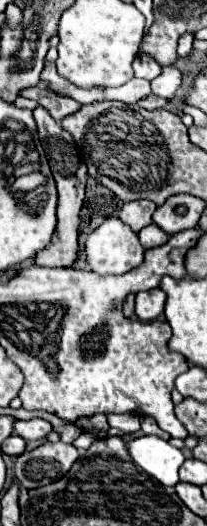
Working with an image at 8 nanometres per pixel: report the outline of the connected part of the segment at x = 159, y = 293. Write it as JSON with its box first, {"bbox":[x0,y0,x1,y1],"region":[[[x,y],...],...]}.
{"bbox":[135,288,165,320],"region":[[[153,288],[147,292],[137,292],[135,296],[135,314],[139,320],[155,320],[159,314],[163,314],[163,304],[165,304],[165,292],[161,288]]]}

